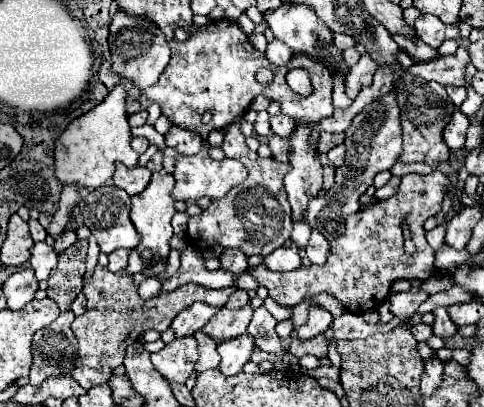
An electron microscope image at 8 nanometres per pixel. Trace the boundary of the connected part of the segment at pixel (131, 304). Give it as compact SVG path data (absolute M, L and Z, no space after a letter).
M98 264L90 280L84 282L84 296L88 298L86 312L82 316L76 316L76 320L72 322L72 332L78 340L78 350L70 376L86 390L98 384L106 384L108 378L112 378L112 370L122 364L130 342L142 338L146 330L164 332L166 328L170 328L176 314L186 310L194 302L206 302L214 308L222 308L234 290L236 288L208 290L204 286L184 284L172 292L162 292L144 300L138 294L138 286L134 284L132 274L128 274L126 270L110 272L106 266Z

